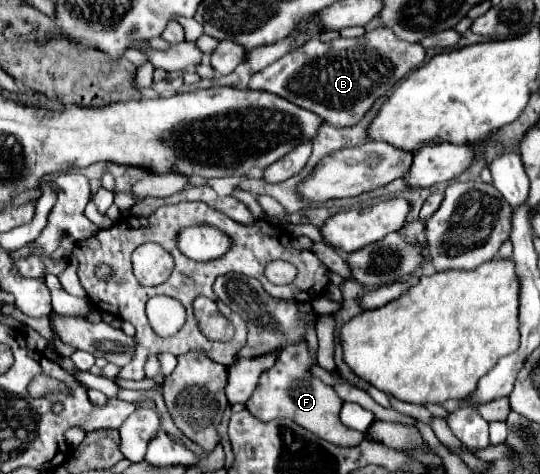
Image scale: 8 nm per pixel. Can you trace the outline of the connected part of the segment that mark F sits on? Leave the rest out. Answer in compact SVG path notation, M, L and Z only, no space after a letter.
M297 344L297 348L289 348L289 352L281 352L275 366L269 372L261 374L253 396L245 404L247 410L253 412L253 416L259 418L261 422L271 422L275 418L287 418L335 446L361 444L365 440L365 434L345 428L341 424L339 410L341 410L343 400L335 394L331 386L325 386L321 380L313 378L307 372L311 364L317 364L317 360L313 354L309 354L305 344Z

